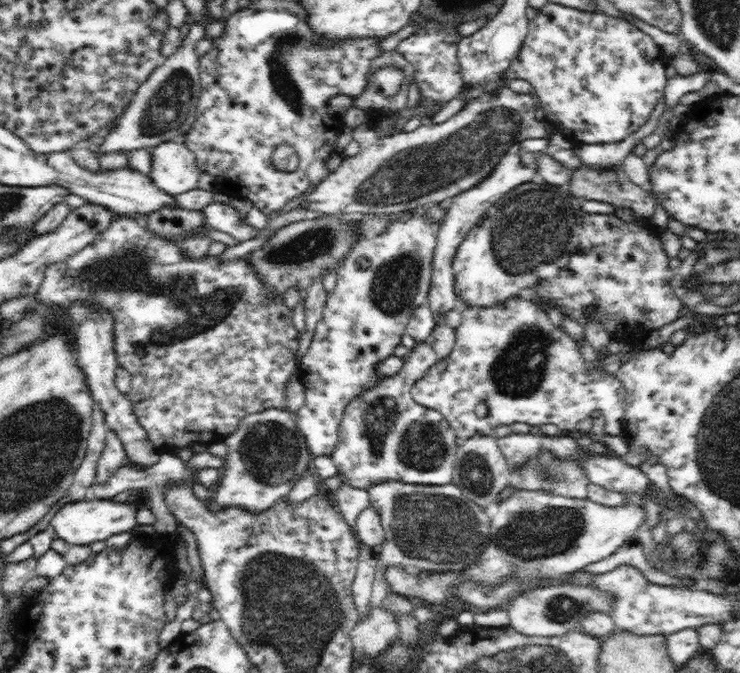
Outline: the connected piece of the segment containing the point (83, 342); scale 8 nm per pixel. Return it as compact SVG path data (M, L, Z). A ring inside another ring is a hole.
M78 300L76 306L70 310L76 328L76 342L78 342L78 366L86 374L86 384L91 392L96 408L104 413L104 422L110 431L116 432L116 437L124 444L129 465L134 468L148 469L155 466L162 456L149 443L146 430L138 422L138 416L132 411L133 401L130 395L120 393L115 383L116 368L119 366L114 356L114 320L106 312L90 312Z

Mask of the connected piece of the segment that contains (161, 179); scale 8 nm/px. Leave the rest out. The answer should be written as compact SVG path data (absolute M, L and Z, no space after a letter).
M181 139L162 142L162 144L150 148L150 154L151 171L148 175L160 190L176 195L198 188L198 178L200 178L202 171L195 161L195 154Z

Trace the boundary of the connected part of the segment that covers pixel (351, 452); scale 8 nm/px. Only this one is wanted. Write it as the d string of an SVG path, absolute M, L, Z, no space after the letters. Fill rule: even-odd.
M416 341L416 346L408 356L402 358L402 370L391 377L384 377L370 390L356 396L344 410L342 422L338 432L339 442L331 458L338 471L346 477L352 488L366 490L370 484L376 482L402 481L406 484L422 484L428 486L442 486L452 483L454 468L456 467L456 452L459 440L450 423L437 410L423 407L412 398L412 386L420 380L430 366L439 360L433 346L427 341Z

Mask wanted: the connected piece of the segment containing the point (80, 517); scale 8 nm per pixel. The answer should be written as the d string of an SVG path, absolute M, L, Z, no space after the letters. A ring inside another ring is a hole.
M84 500L66 504L58 513L52 516L50 525L57 532L58 538L62 538L71 545L86 546L92 542L100 542L106 540L114 534L122 534L122 532L132 533L138 525L136 525L136 513L141 509L138 503L129 504L114 502L113 500L92 500L86 502Z

